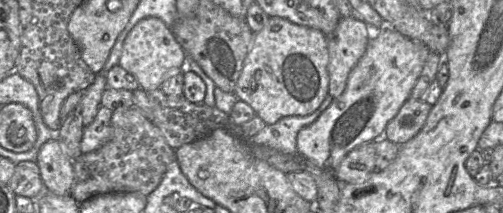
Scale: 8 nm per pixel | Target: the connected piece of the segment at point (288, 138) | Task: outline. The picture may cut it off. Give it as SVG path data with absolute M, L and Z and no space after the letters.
M327 94L319 108L313 113L305 116L283 117L274 124L265 125L261 131L247 140L252 146L264 146L284 154L297 154L298 132L312 124L329 107L333 99Z

